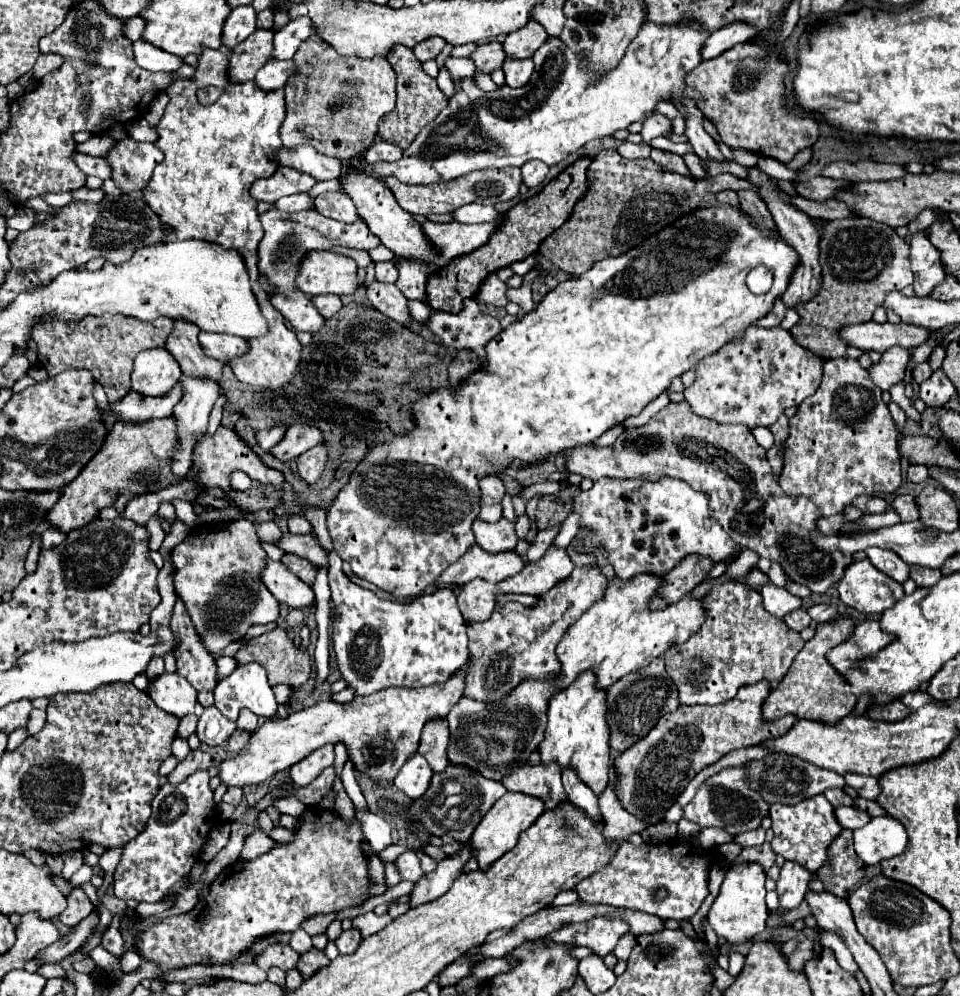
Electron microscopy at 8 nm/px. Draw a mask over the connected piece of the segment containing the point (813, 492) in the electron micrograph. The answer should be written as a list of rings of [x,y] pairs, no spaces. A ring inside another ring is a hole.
[[[834,358],[824,362],[824,378],[814,396],[806,398],[798,406],[798,412],[790,418],[790,436],[784,442],[784,468],[780,474],[780,486],[790,496],[810,498],[824,516],[842,512],[856,496],[884,496],[896,494],[902,484],[900,454],[896,448],[896,426],[882,402],[882,390],[870,380],[858,360]]]

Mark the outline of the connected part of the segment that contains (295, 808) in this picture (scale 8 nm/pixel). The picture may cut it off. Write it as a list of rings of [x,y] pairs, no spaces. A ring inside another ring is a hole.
[[[288,796],[288,798],[282,798],[282,800],[274,800],[274,806],[278,808],[280,814],[290,814],[294,818],[298,818],[306,810],[306,806],[296,796]]]

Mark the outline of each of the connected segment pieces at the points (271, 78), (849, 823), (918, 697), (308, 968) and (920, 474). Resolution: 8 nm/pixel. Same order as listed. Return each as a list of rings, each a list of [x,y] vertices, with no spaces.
[[[270,60],[266,62],[258,74],[254,76],[254,84],[262,90],[278,90],[284,88],[286,80],[294,74],[294,64],[292,60]]]
[[[840,806],[836,808],[836,818],[838,822],[842,824],[842,828],[848,828],[848,830],[856,830],[856,828],[862,828],[864,824],[870,822],[870,816],[854,806],[846,808],[846,806]]]
[[[914,692],[914,694],[906,694],[906,696],[902,696],[902,702],[904,702],[906,706],[910,706],[912,710],[916,710],[916,708],[926,706],[928,702],[934,702],[934,700],[928,698],[924,692]]]
[[[312,948],[310,952],[306,952],[306,954],[300,956],[300,962],[298,962],[296,970],[298,970],[298,972],[302,974],[302,978],[306,980],[306,978],[312,976],[312,972],[318,972],[320,968],[324,968],[324,966],[328,966],[328,964],[330,964],[330,960],[324,956],[324,952]]]
[[[910,464],[910,468],[908,468],[908,480],[910,482],[924,482],[926,478],[928,478],[926,466],[922,466],[922,464]]]

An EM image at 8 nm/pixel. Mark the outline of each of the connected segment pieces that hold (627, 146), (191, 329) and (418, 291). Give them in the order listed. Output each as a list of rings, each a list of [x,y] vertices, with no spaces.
[[[624,142],[620,148],[618,148],[618,154],[628,158],[628,160],[636,160],[636,158],[648,158],[650,156],[650,146],[646,142],[642,144],[630,144],[630,142]]]
[[[186,320],[174,322],[174,330],[168,336],[166,350],[174,356],[184,376],[198,376],[222,382],[222,362],[214,358],[206,358],[198,344],[200,328],[196,324],[188,324]]]
[[[402,258],[396,262],[398,268],[398,280],[396,286],[398,290],[408,298],[408,300],[424,300],[426,298],[426,278],[428,272],[422,262],[414,258]]]

